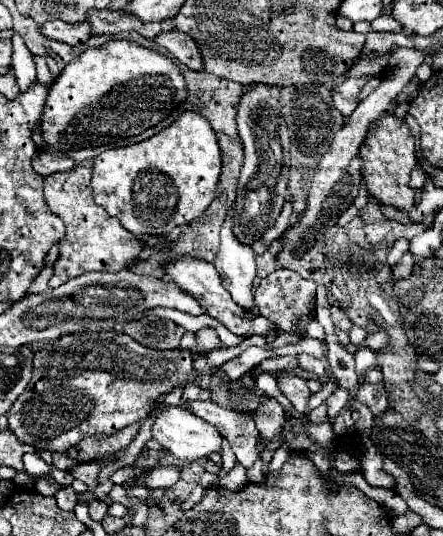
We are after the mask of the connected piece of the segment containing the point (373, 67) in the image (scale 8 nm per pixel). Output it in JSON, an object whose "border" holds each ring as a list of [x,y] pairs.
{"border":[[[367,33],[367,43],[361,51],[359,63],[355,63],[345,77],[377,77],[389,63],[389,57],[399,47],[415,49],[415,43],[407,33]]]}

